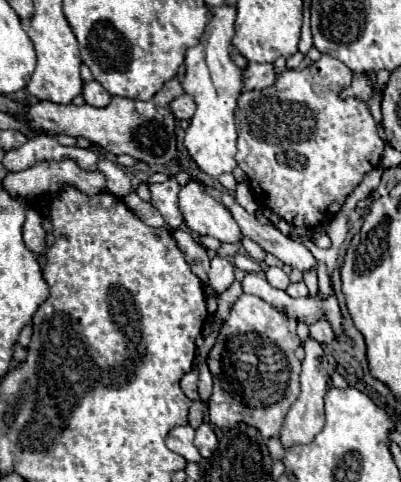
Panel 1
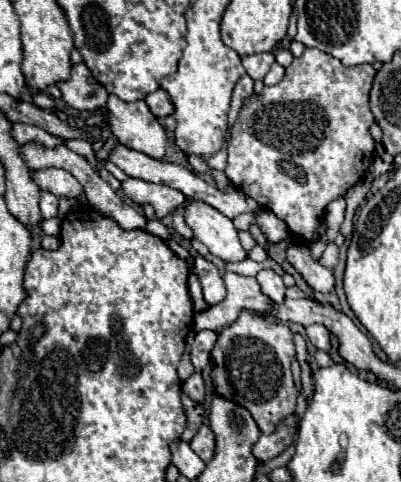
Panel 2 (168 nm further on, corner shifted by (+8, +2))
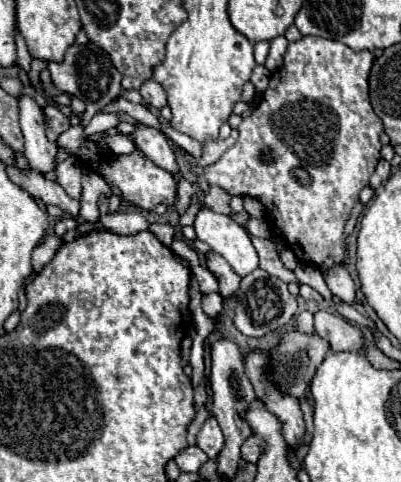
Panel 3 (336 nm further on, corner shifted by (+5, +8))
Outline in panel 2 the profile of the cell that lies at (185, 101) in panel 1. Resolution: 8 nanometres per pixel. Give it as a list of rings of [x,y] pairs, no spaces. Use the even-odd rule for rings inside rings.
[[[158,88],[158,90],[152,92],[152,94],[148,94],[144,100],[146,100],[150,112],[152,112],[156,118],[164,118],[164,116],[172,114],[172,102],[170,102],[168,94],[166,94],[162,88]]]

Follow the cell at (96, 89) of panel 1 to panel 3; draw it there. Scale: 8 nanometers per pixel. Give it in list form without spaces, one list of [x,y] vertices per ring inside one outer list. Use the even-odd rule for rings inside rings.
[[[91,42],[87,46],[77,46],[77,44],[69,46],[65,52],[65,60],[59,64],[51,62],[49,72],[51,72],[53,84],[57,86],[57,90],[85,102],[87,110],[83,114],[83,122],[89,122],[103,106],[107,106],[117,96],[121,96],[121,74],[111,64],[107,52],[103,52],[99,46],[95,46]]]

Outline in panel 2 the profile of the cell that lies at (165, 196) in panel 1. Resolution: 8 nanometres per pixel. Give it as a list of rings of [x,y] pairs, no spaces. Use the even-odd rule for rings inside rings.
[[[126,178],[122,182],[122,190],[134,204],[138,206],[150,204],[156,210],[158,218],[168,216],[184,202],[184,194],[180,194],[178,190],[152,182],[140,182],[136,178]]]

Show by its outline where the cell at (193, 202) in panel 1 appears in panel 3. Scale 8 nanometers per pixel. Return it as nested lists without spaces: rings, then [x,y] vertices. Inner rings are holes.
[[[201,208],[195,216],[193,228],[197,238],[221,254],[239,276],[247,276],[259,266],[259,258],[247,230],[231,216]]]

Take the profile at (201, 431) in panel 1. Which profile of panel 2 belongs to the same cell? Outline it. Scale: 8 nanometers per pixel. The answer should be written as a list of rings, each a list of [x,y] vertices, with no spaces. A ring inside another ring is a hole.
[[[202,426],[202,428],[198,430],[198,434],[192,438],[190,446],[192,446],[192,450],[194,450],[204,462],[212,460],[216,442],[214,442],[214,432],[210,430],[210,426]]]

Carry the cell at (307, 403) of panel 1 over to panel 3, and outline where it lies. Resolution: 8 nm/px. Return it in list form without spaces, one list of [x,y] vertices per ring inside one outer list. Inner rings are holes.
[[[249,436],[247,440],[245,440],[245,444],[241,446],[241,456],[247,460],[247,462],[257,462],[259,460],[259,456],[263,454],[263,448],[265,448],[265,440],[261,438],[261,436]]]

